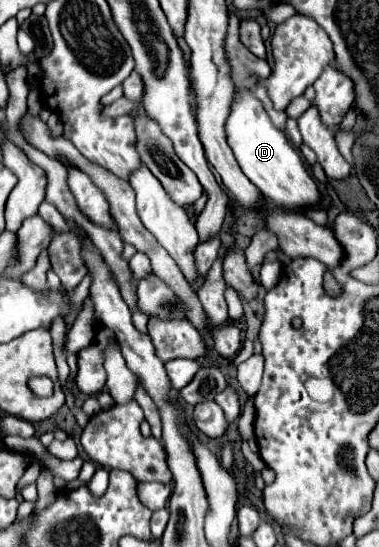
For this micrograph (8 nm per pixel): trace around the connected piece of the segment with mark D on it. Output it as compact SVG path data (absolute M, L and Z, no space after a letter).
M236 90L234 92L234 100L232 100L232 106L230 106L230 116L226 118L224 128L226 128L226 142L232 148L232 152L234 152L236 160L238 160L242 172L278 208L282 208L282 210L304 210L308 206L318 204L318 200L320 200L318 186L312 180L312 176L308 174L308 170L304 168L304 162L302 162L300 152L288 142L288 138L278 128L274 128L274 124L270 122L268 114L266 114L266 110L262 106L262 102L250 90Z

